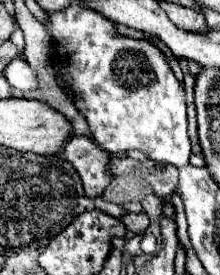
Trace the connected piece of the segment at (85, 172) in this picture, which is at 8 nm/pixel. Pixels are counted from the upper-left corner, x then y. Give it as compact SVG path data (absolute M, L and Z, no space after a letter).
M73 136L61 154L77 168L87 198L101 196L113 180L109 172L111 156L105 150L101 150L91 138Z

